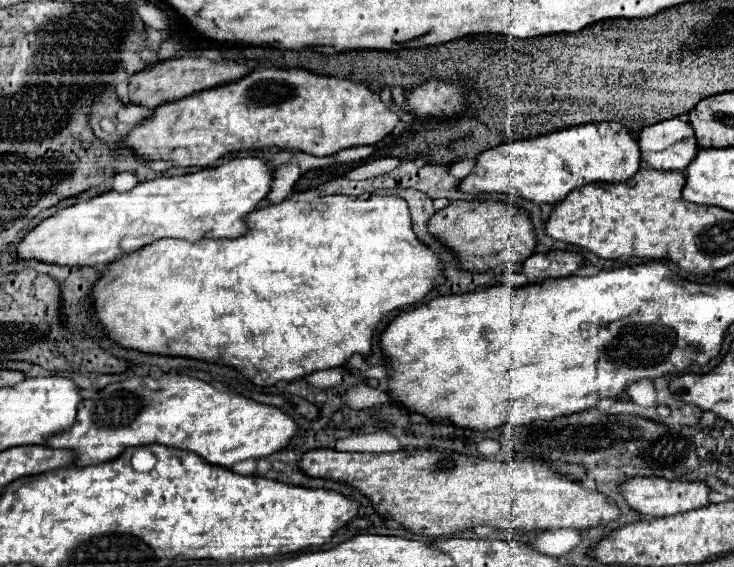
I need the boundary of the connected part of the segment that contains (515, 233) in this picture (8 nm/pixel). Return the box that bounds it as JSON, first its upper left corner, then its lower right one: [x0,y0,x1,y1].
[427,200,535,272]

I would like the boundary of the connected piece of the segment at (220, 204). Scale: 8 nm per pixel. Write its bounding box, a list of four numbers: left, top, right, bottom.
[17,158,273,266]

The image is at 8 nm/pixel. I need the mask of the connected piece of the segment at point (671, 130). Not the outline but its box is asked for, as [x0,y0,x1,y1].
[639,118,697,170]

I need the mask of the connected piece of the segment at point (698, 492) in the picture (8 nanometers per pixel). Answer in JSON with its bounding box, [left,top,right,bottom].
[619,478,709,518]

